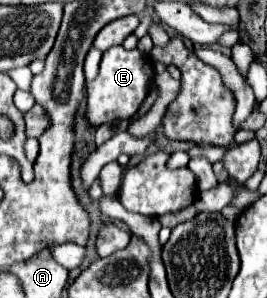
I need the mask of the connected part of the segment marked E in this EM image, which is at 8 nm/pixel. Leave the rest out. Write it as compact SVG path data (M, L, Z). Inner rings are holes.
M120 45L110 47L102 57L98 77L86 85L86 93L88 93L88 113L86 115L88 115L90 125L98 127L114 119L130 119L138 111L144 97L148 95L152 77L154 77L152 65L150 61L146 61L146 57L138 49L126 51Z

